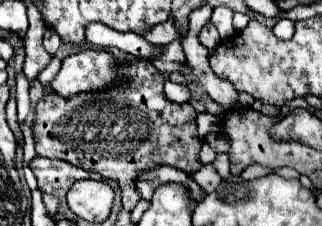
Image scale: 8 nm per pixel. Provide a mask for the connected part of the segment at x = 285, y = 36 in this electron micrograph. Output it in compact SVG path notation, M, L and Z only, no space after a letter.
M282 18L282 20L278 20L278 24L274 26L272 32L274 32L274 36L280 38L280 40L290 40L290 38L294 36L294 22Z

